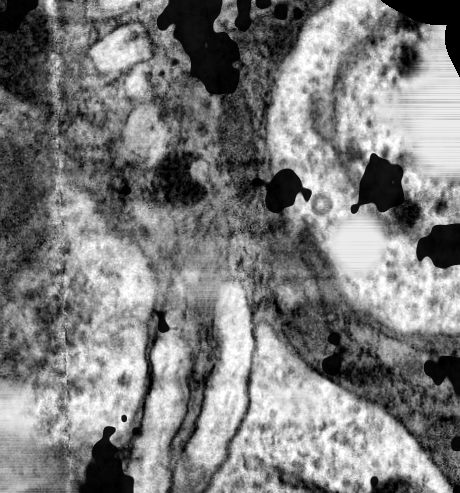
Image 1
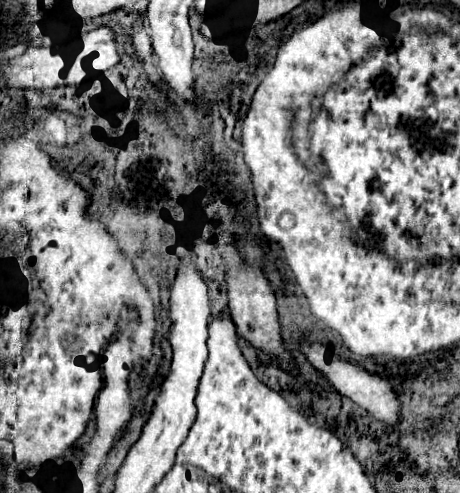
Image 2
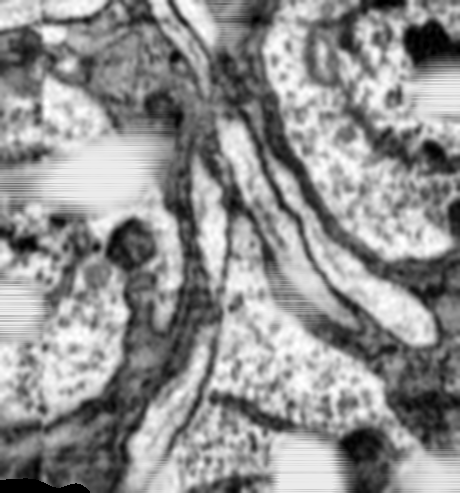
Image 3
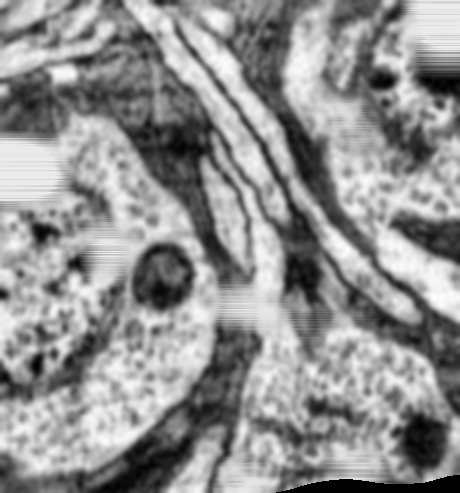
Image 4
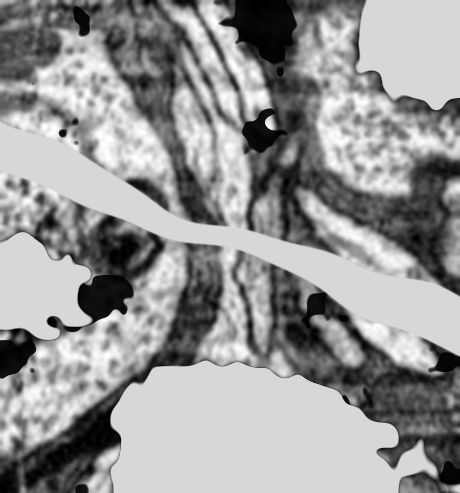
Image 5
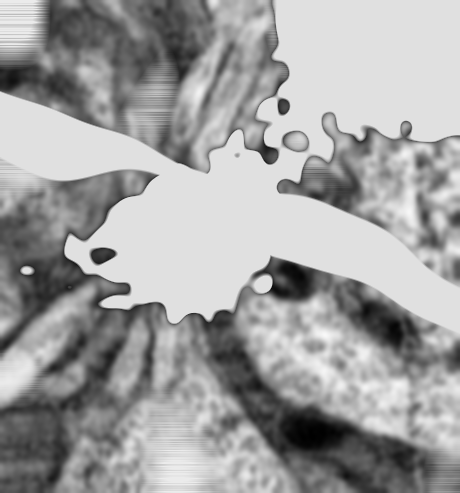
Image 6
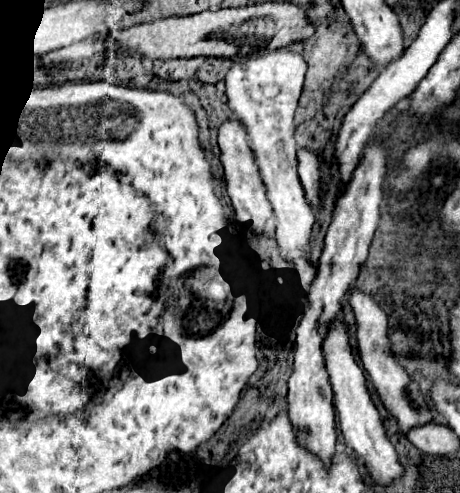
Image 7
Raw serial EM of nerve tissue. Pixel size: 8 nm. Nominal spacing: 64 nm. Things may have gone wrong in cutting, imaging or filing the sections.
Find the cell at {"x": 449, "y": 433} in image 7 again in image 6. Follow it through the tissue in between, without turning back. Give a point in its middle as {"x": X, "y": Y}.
{"x": 67, "y": 381}

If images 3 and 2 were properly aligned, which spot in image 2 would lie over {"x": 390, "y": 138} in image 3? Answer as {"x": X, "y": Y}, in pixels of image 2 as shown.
{"x": 374, "y": 220}

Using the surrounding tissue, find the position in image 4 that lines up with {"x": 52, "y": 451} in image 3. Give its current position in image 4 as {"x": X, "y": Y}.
{"x": 96, "y": 492}

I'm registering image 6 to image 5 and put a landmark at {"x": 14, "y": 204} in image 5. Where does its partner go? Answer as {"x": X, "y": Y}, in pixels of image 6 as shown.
{"x": 420, "y": 152}

